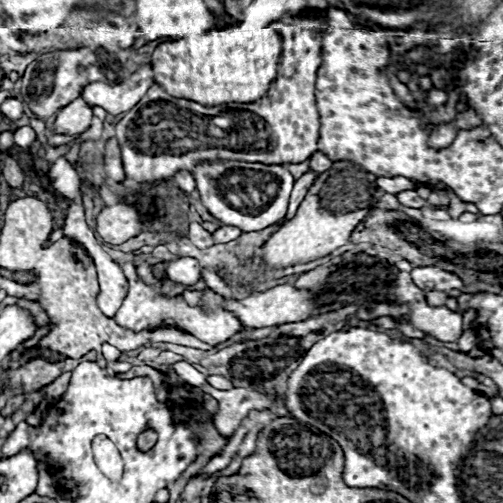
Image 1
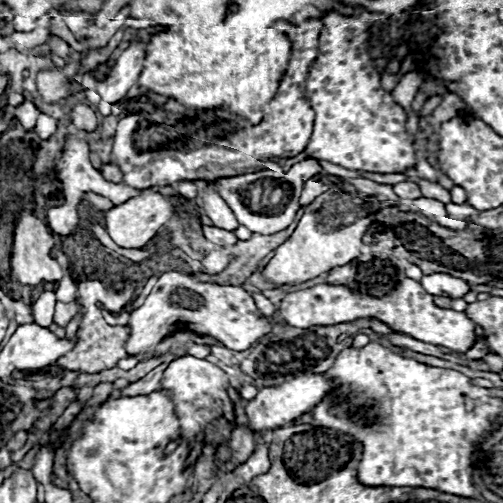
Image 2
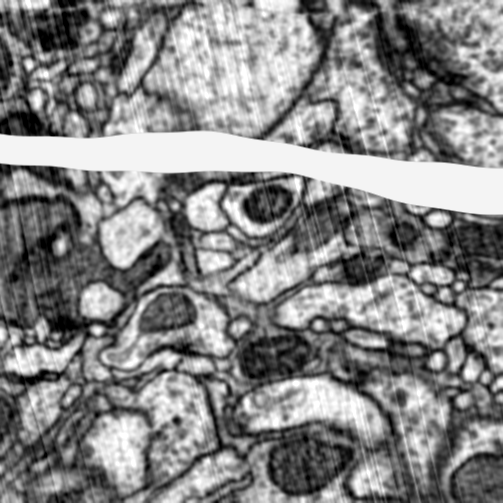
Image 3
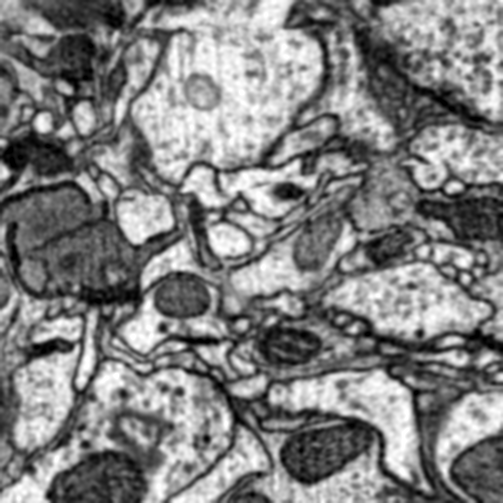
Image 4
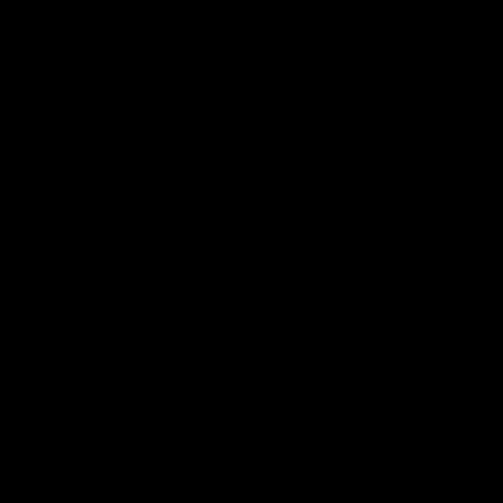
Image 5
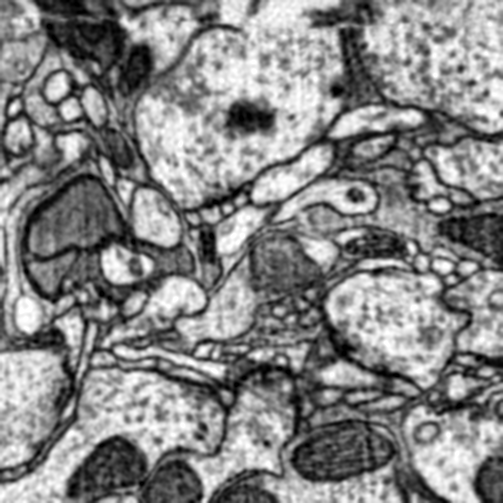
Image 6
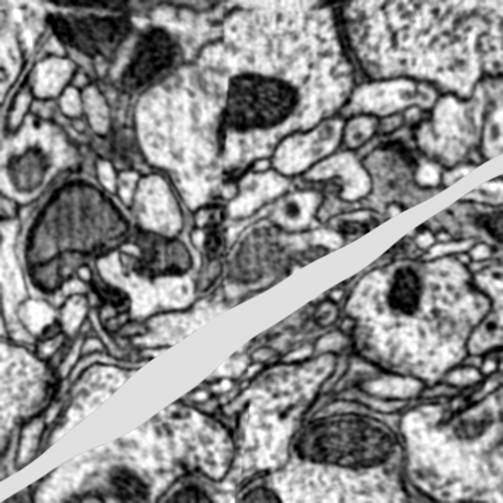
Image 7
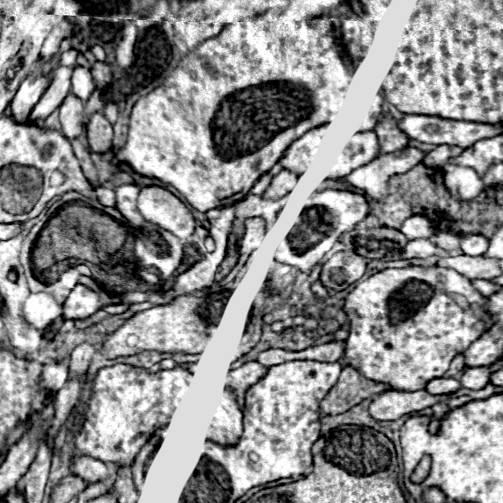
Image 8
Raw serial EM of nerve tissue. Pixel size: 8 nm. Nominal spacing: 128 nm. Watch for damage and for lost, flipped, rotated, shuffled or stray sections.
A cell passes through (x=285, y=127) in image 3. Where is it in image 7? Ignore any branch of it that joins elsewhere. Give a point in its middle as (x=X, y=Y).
(x=383, y=98)

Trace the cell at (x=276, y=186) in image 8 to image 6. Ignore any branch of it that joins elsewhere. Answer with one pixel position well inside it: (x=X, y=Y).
(x=231, y=234)

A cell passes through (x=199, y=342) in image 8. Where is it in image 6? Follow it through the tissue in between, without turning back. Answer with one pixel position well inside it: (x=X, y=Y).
(x=273, y=266)

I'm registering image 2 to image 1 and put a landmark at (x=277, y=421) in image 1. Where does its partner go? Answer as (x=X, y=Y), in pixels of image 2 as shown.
(x=288, y=428)

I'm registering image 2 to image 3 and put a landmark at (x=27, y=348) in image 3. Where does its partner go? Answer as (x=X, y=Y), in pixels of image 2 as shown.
(x=36, y=331)

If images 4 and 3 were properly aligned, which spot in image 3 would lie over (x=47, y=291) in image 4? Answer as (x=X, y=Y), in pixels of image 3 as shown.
(x=32, y=323)

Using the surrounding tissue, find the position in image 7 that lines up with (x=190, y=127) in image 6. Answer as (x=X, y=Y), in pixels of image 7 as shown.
(x=197, y=125)

